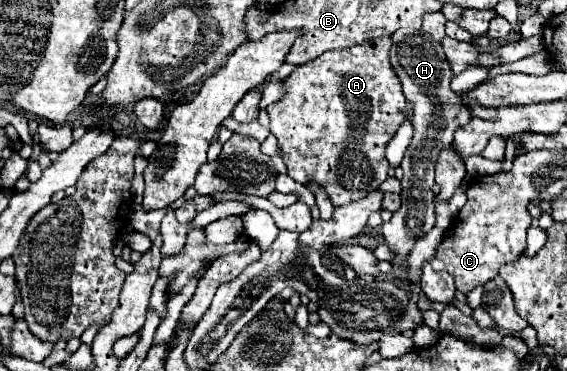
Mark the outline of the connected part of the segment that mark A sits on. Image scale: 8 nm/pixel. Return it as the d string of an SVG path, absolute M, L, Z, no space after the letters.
M381 36L379 40L365 40L355 48L325 52L315 60L301 64L287 78L285 96L279 102L267 106L267 114L271 118L269 130L277 138L287 174L299 184L307 184L311 180L317 182L329 194L333 206L343 206L367 196L387 178L387 140L395 136L395 128L399 128L399 124L403 124L407 118L407 100L403 96L399 78L389 64L389 48L391 38Z

